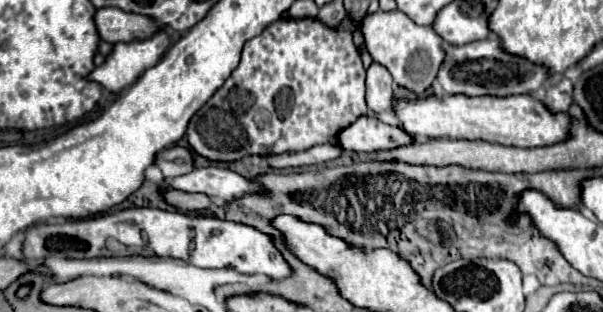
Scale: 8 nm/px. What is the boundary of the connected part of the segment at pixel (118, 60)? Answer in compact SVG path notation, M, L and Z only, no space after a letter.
M164 31L154 33L148 41L116 43L112 53L106 57L106 63L96 67L90 73L90 79L98 81L112 93L118 93L132 85L142 71L156 65L168 47L170 39Z

